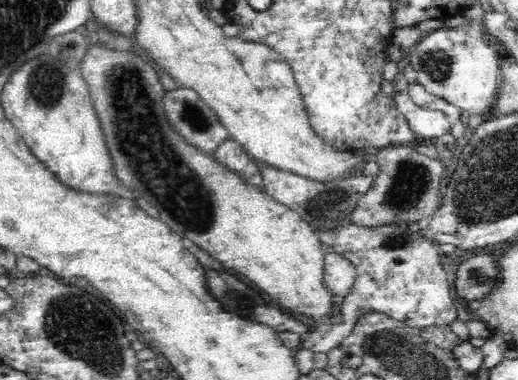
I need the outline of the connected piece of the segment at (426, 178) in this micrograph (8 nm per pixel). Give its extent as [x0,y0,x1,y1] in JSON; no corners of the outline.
[347,144,444,226]

